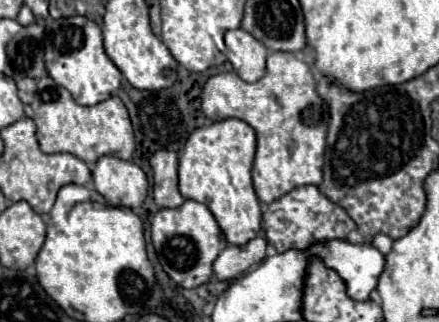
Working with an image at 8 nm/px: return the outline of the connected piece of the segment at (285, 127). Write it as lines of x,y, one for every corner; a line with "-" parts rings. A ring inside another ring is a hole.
275,51
267,57
267,73
255,83
245,83
235,73
209,77
203,87
203,113
211,121
237,117
257,133
253,185
263,203
283,197
299,185
323,179
323,153
329,127
329,109
315,91
311,67
293,53

